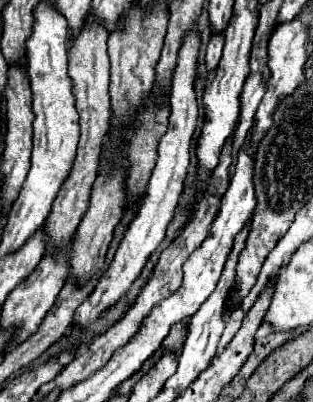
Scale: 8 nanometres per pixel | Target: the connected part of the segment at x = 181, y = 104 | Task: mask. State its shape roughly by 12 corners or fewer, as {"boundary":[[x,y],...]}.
{"boundary":[[186,34],[170,88],[170,126],[136,218],[110,268],[76,310],[98,320],[162,242],[190,164],[200,48]]}

